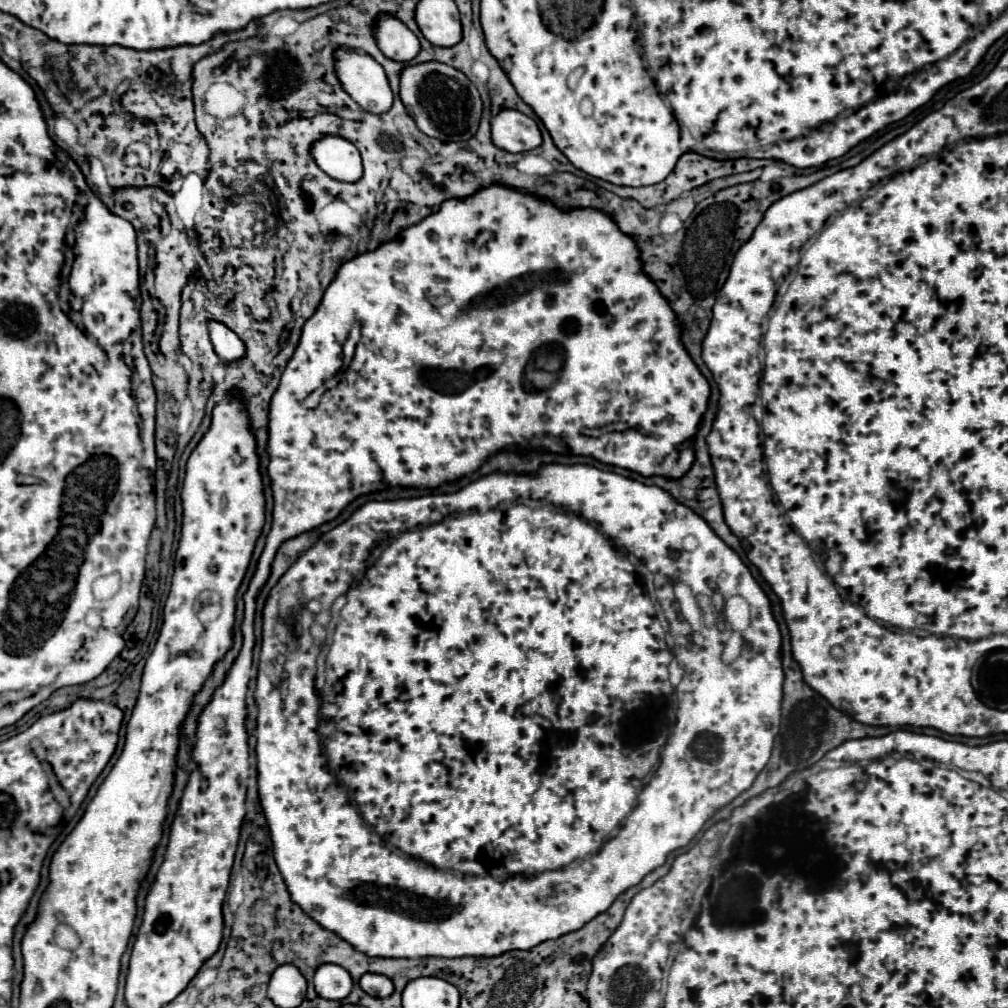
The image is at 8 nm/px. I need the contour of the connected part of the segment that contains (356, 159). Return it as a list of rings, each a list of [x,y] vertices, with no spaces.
[[[324,137],[314,143],[312,155],[318,167],[336,181],[354,183],[362,177],[360,151],[342,137]]]

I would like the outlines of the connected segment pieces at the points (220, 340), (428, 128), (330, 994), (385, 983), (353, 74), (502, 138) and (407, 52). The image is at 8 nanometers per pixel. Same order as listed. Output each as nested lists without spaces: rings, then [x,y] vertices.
[[[210,321],[208,329],[210,329],[210,339],[214,345],[214,351],[222,361],[236,363],[244,357],[244,343],[240,341],[240,337],[234,331],[230,331],[226,325],[222,325],[218,321]]]
[[[430,61],[408,65],[400,77],[400,97],[418,129],[440,141],[468,141],[476,135],[482,117],[482,99],[474,83],[458,69]]]
[[[322,965],[314,975],[314,987],[322,999],[342,1001],[352,991],[352,979],[340,965]]]
[[[366,973],[362,979],[360,979],[360,987],[372,995],[372,997],[390,997],[394,993],[394,985],[388,977],[384,975],[376,975],[376,973]]]
[[[352,49],[336,51],[336,73],[344,91],[368,113],[380,115],[392,107],[394,93],[380,63]]]
[[[504,109],[492,119],[492,141],[504,151],[524,153],[540,147],[542,135],[534,119],[516,109]]]
[[[380,15],[374,25],[374,37],[380,51],[394,61],[410,63],[420,53],[418,37],[396,17]]]

